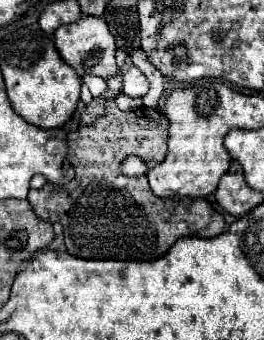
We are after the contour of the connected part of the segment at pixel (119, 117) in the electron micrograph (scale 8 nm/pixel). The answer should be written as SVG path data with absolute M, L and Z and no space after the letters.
M107 101L107 113L103 117L97 117L91 125L81 125L79 129L71 131L69 141L69 153L67 159L75 169L75 177L67 185L53 185L45 183L41 189L29 191L29 203L33 211L43 221L59 221L65 229L65 247L71 255L85 257L85 259L139 259L149 261L157 259L167 249L185 235L195 237L215 237L227 229L227 223L219 211L213 209L213 205L207 199L161 199L155 197L149 189L147 179L129 179L121 175L119 161L125 155L139 155L147 161L149 169L161 163L161 159L167 155L167 135L169 135L169 121L167 117L149 107L139 107L135 111L121 111L113 101Z

